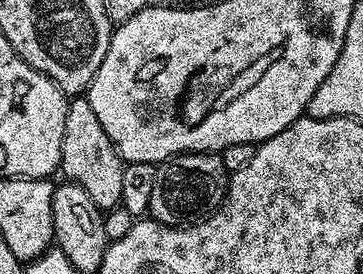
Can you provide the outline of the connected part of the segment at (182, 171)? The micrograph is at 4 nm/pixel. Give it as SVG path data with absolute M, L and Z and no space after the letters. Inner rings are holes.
M188 151L185 155L171 155L156 168L148 215L156 222L166 224L167 227L183 227L199 223L200 220L208 218L223 203L224 194L228 191L229 178L230 173L223 161L220 160L219 154L207 151Z

